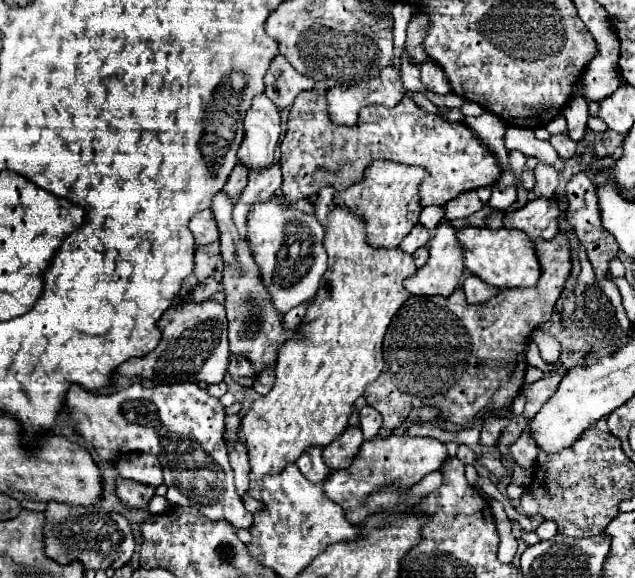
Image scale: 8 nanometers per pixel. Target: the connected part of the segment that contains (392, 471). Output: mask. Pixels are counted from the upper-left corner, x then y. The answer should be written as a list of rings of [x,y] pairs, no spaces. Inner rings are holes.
[[[390,435],[390,437],[376,437],[372,441],[364,441],[360,453],[352,461],[350,469],[340,469],[328,475],[324,481],[326,495],[342,505],[346,511],[346,519],[352,523],[362,523],[372,511],[366,505],[368,495],[376,493],[386,485],[394,485],[400,491],[406,487],[416,485],[424,475],[438,471],[448,457],[448,449],[434,437],[408,437],[408,435]]]

